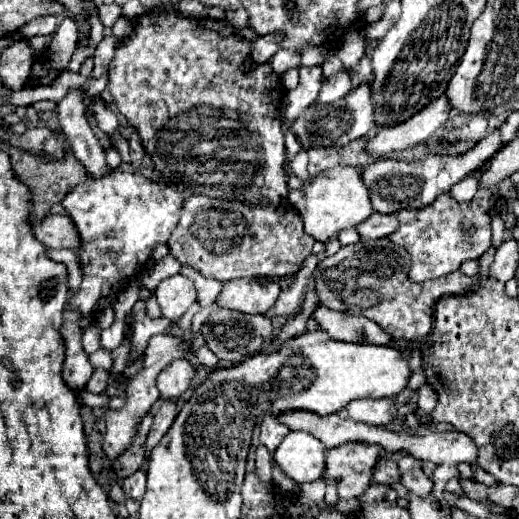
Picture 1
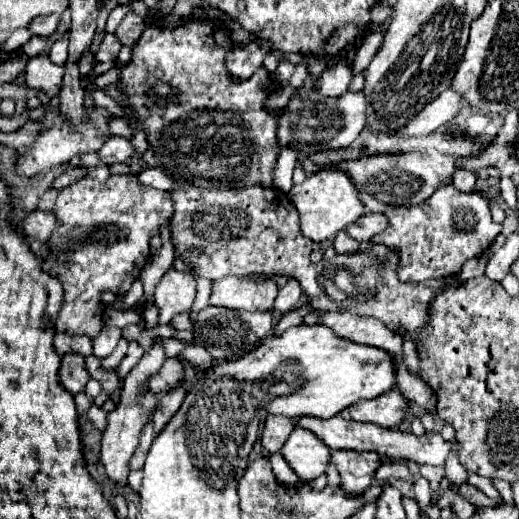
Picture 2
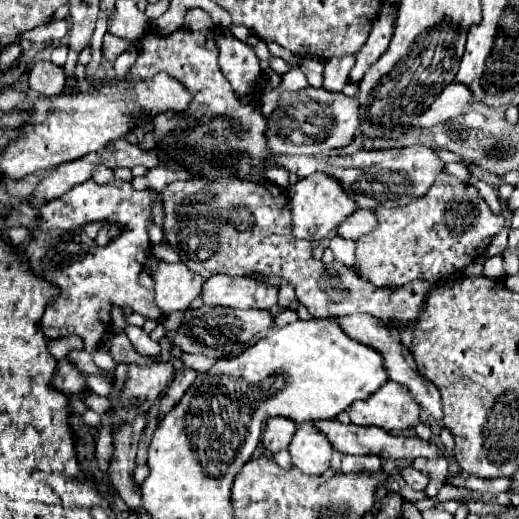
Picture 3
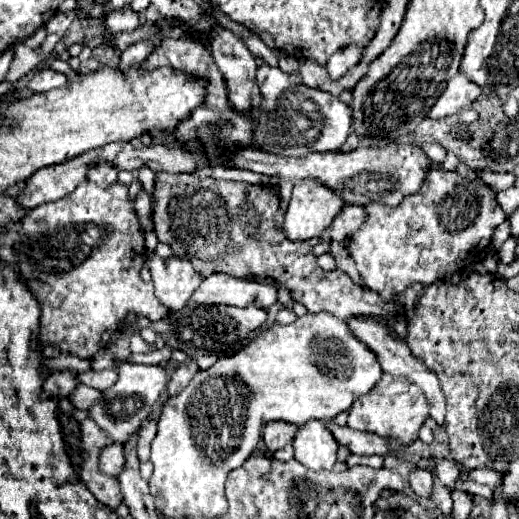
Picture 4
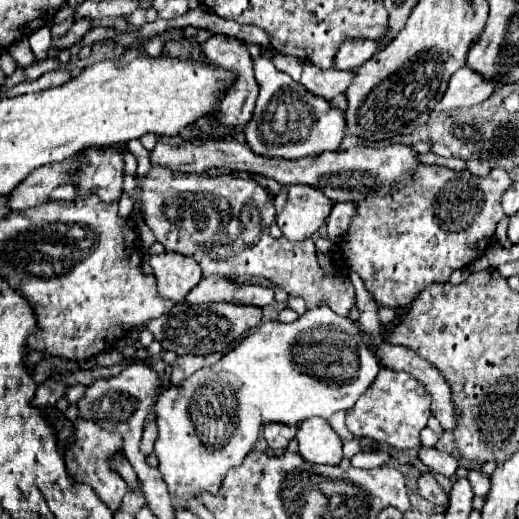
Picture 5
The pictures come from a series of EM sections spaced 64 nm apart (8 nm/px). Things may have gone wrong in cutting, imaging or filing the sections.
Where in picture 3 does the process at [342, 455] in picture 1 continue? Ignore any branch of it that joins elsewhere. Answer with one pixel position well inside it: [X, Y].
[350, 464]

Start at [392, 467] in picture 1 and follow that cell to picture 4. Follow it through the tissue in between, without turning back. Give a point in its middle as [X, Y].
[422, 480]

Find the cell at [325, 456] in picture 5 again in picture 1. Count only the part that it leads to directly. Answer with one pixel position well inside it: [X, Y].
[301, 456]

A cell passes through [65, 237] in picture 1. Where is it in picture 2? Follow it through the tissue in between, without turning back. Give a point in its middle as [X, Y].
[39, 225]

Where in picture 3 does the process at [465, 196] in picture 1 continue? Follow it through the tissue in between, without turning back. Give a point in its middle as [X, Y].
[457, 169]

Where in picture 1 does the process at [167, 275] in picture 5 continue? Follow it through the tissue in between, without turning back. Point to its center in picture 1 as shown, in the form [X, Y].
[176, 295]

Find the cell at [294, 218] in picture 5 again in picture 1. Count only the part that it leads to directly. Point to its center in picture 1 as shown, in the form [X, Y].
[337, 200]

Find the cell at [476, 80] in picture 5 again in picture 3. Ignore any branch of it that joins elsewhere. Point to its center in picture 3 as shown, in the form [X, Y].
[450, 104]

